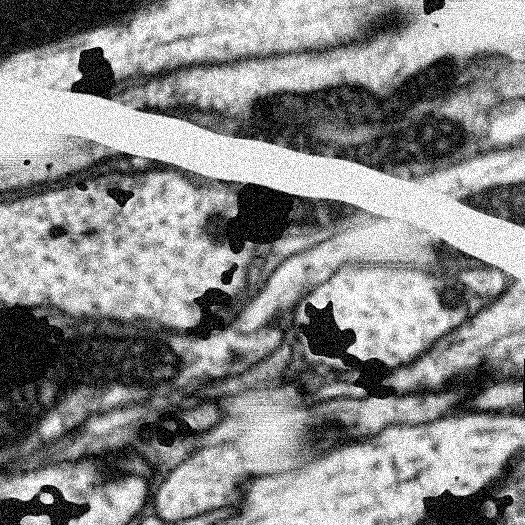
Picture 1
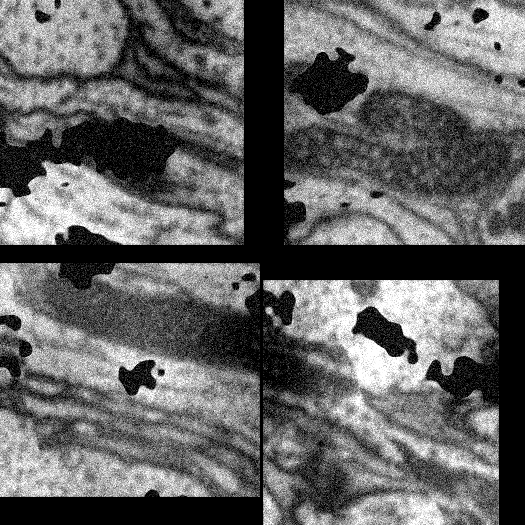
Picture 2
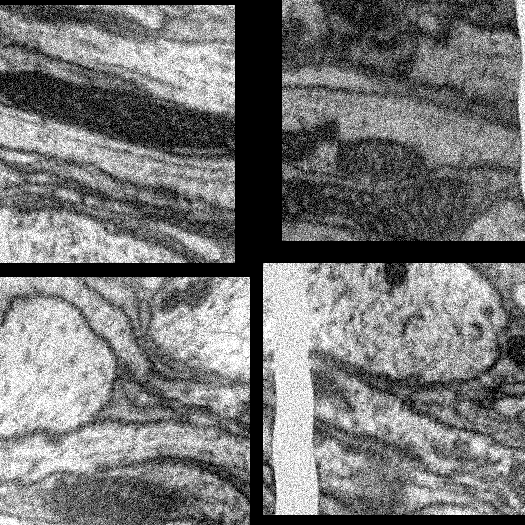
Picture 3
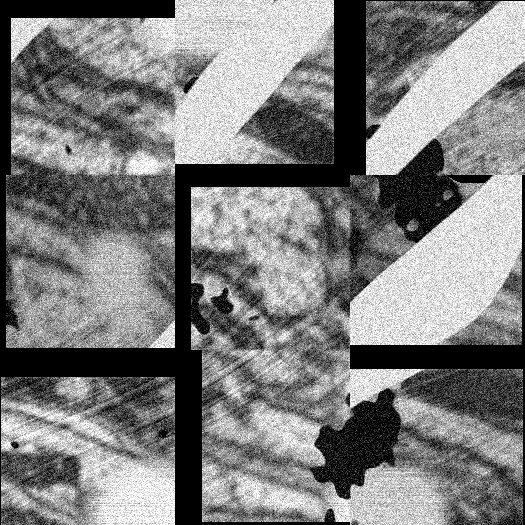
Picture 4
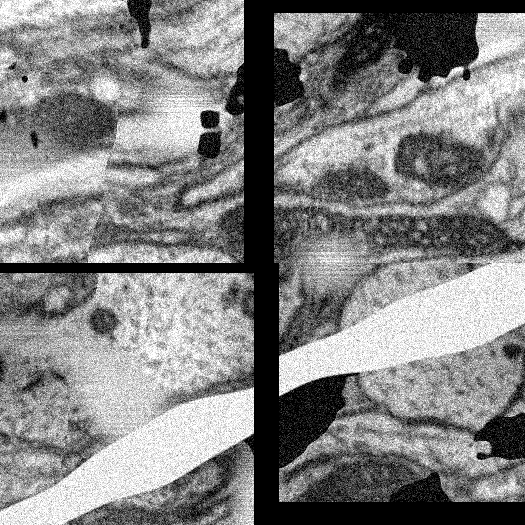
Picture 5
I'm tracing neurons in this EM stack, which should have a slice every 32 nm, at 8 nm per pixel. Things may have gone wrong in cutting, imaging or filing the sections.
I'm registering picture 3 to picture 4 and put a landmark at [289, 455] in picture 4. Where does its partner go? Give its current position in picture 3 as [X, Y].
[496, 87]

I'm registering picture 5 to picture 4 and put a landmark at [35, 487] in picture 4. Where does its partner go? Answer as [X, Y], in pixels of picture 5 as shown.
[441, 189]

